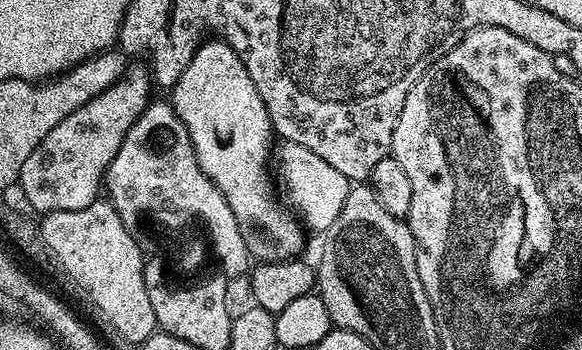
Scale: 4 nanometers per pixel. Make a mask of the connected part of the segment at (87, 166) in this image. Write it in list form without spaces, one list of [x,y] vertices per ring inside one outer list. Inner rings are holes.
[[[129,68],[109,89],[78,107],[78,111],[66,115],[66,119],[59,121],[37,143],[26,163],[22,164],[18,182],[18,189],[37,209],[37,214],[78,211],[98,200],[99,193],[96,192],[99,189],[101,192],[110,163],[114,155],[118,155],[122,139],[126,139],[126,131],[134,127],[142,111],[146,111],[153,100],[152,89],[154,82],[147,68]]]

